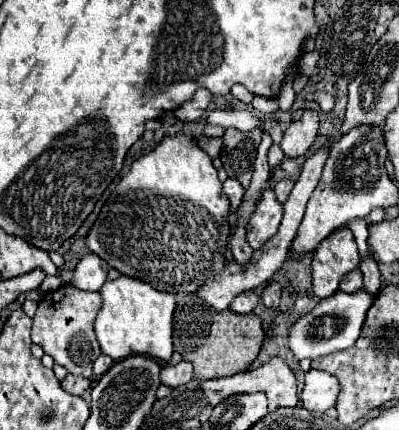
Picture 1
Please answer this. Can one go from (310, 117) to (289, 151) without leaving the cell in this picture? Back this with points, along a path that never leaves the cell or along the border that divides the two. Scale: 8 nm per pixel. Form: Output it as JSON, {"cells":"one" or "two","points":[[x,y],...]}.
{"cells":"one","points":[[301,129]]}

